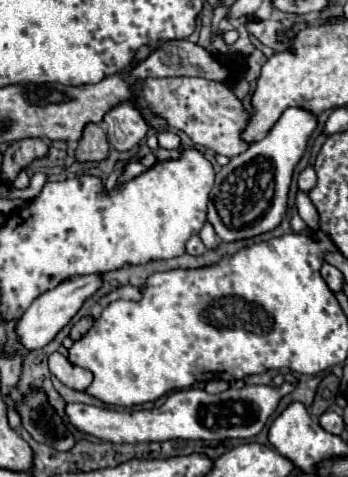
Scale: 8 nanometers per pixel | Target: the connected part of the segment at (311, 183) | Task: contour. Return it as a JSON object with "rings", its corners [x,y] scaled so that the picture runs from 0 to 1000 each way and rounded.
{"rings":[[[882,350],[876,358],[859,363],[859,396],[865,396],[871,405],[888,405],[905,388],[911,388],[911,367],[905,367],[899,350]]]}

